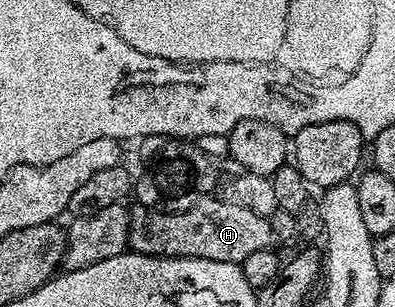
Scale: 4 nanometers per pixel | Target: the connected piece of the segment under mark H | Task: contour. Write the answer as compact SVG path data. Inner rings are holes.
M200 195L186 211L163 213L133 204L128 209L129 237L127 248L147 257L190 257L194 261L221 261L239 265L254 251L271 249L274 240L269 218L238 207L238 203L220 201L211 195Z

